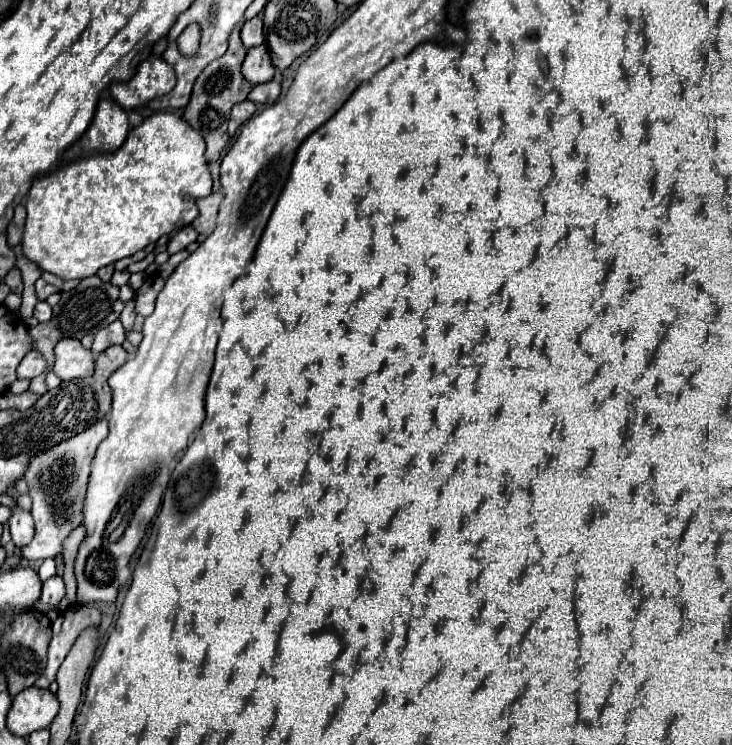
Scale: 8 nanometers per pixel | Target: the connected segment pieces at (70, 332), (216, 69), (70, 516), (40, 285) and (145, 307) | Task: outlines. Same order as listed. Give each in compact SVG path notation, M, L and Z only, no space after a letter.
M92 275L88 279L82 279L76 289L72 291L64 291L60 301L52 307L52 321L48 323L38 323L34 329L28 329L30 337L32 337L32 349L40 351L48 363L46 373L52 369L54 365L54 345L64 339L64 337L72 337L72 339L82 339L86 333L96 333L100 329L104 329L106 325L110 325L112 321L116 321L124 309L124 303L118 297L118 287L104 283L100 277Z
M242 23L236 25L236 29L232 29L230 41L228 41L228 51L220 59L212 61L196 79L192 99L190 99L190 103L188 103L188 107L184 109L184 115L182 115L182 119L186 123L190 123L196 131L200 131L204 135L204 139L206 139L206 161L208 163L218 161L222 149L226 147L226 143L230 139L228 133L226 133L226 127L228 127L228 117L230 117L232 105L244 101L248 97L250 89L252 89L252 85L240 73L240 65L246 57L246 47L240 41L240 27L242 27Z
M96 421L84 429L84 433L76 433L68 441L54 445L52 449L36 453L32 457L24 479L28 481L28 493L32 499L32 517L34 517L34 539L22 547L22 557L28 561L58 557L64 551L64 539L72 529L82 525L84 511L84 493L90 477L90 463L100 445L100 441L108 435L108 421Z
M42 277L36 281L36 295L38 295L38 299L40 301L46 301L52 293L58 293L61 292L59 289L57 289L54 285L48 285Z
M158 275L148 277L148 279L144 281L144 285L136 291L136 313L144 315L144 317L152 313L154 303L156 303L156 297L158 297L158 293L162 291L164 283L166 283L166 281L164 281L162 277L158 277Z

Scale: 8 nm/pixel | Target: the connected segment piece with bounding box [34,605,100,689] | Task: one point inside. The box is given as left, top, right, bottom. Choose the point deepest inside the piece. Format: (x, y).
(71, 623)

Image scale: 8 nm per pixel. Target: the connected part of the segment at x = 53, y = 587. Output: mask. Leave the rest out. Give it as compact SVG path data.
M54 575L54 577L50 577L48 581L44 581L44 585L42 585L42 601L44 603L48 603L48 605L52 605L52 607L56 607L60 601L62 601L62 597L64 597L64 581L62 581L62 577L60 575Z

